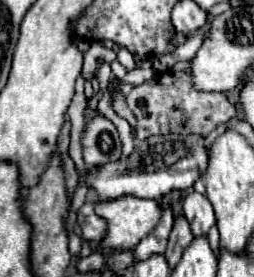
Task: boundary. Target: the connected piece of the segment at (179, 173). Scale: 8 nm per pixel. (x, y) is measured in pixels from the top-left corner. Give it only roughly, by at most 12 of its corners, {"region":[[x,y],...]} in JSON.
{"region":[[154,135],[86,173],[100,199],[162,199],[204,177],[204,135]]}

